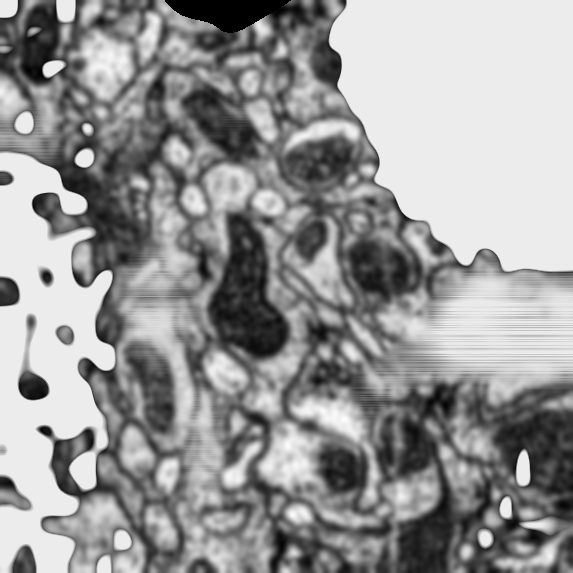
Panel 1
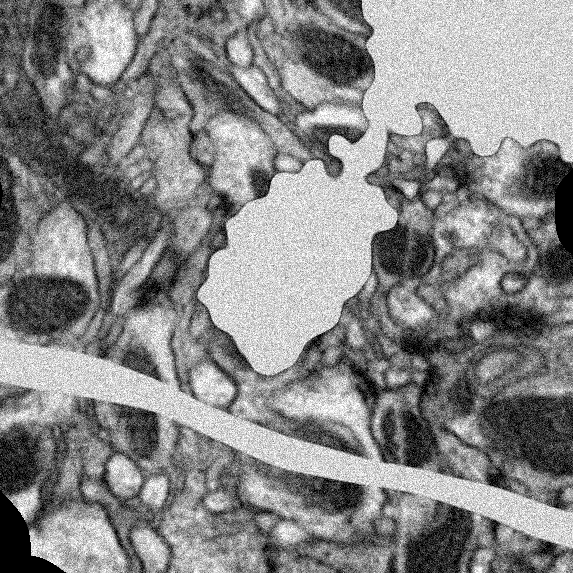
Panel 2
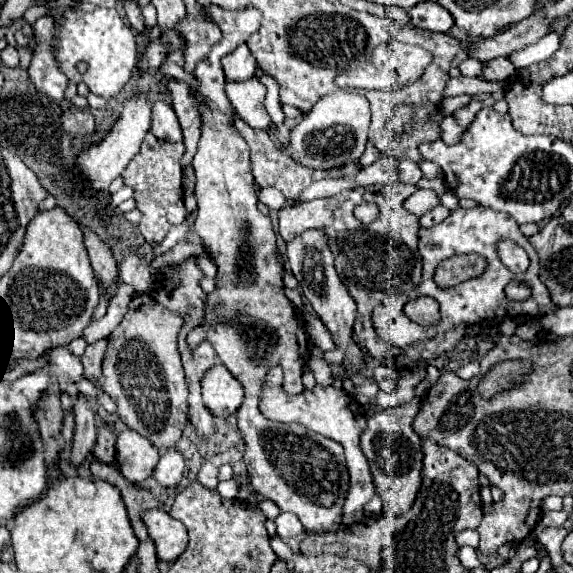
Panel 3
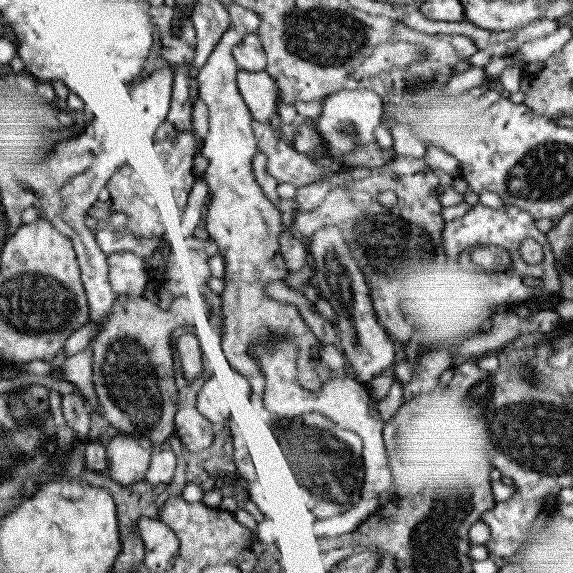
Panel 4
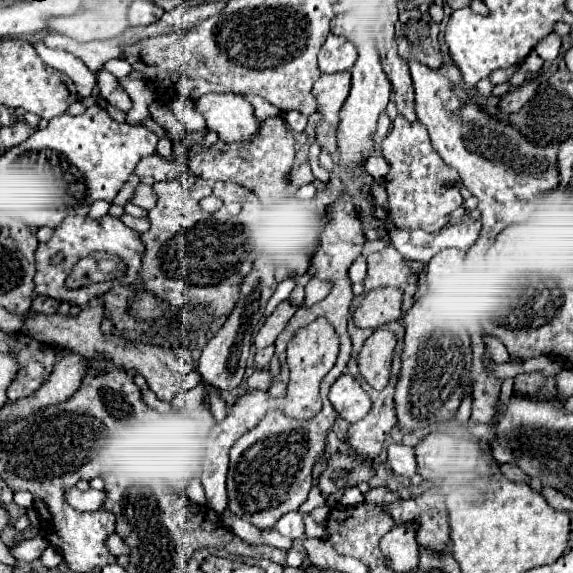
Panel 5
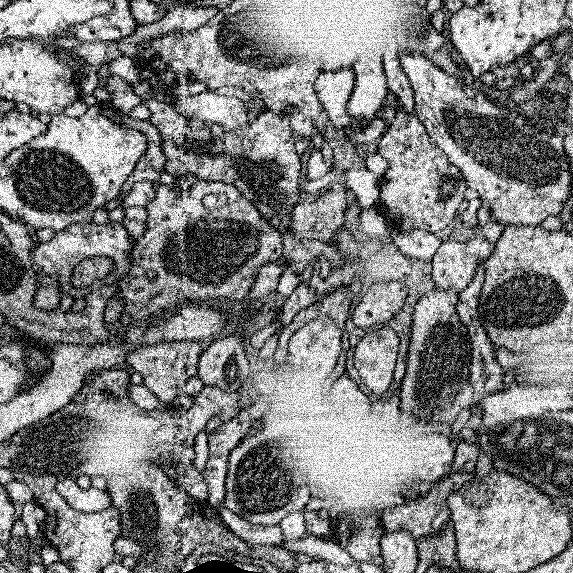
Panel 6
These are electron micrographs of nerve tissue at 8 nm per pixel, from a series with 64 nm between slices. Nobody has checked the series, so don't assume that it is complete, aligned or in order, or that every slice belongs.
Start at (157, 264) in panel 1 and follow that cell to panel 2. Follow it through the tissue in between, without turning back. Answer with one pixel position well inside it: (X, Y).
(124, 297)

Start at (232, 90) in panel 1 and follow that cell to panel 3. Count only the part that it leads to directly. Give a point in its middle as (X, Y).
(173, 67)

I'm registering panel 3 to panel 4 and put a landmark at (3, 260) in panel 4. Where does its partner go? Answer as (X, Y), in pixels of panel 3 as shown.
(12, 256)

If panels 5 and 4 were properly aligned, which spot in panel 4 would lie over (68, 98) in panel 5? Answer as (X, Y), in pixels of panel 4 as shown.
(524, 89)

